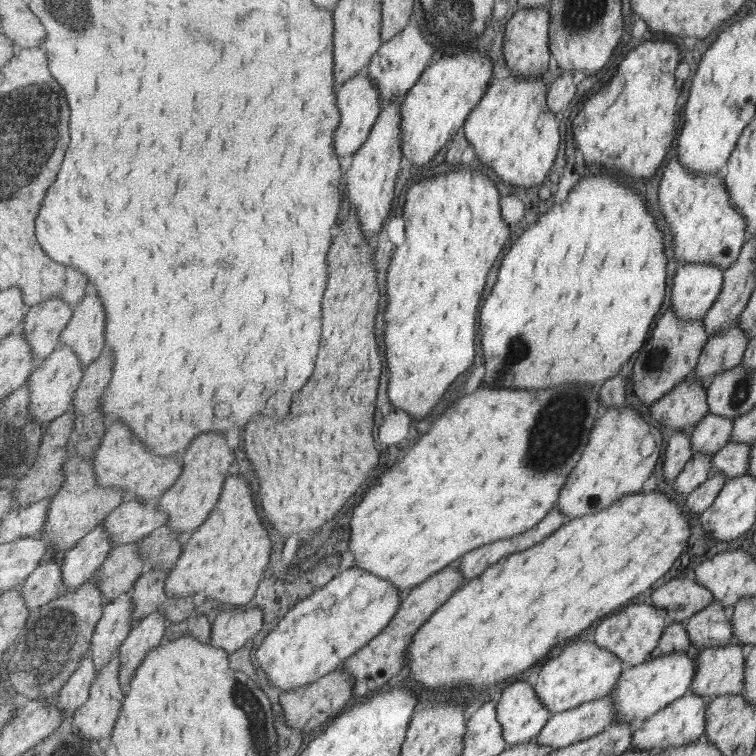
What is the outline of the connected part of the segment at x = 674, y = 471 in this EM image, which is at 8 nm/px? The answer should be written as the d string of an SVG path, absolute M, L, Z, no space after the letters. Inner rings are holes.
M691 430L675 431L668 440L662 464L663 477L667 479L667 483L676 480L693 457Z

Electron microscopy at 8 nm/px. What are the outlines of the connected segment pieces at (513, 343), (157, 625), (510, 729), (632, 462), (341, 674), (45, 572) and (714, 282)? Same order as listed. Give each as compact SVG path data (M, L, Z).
M587 176L574 186L567 198L558 206L553 206L547 214L543 214L525 234L517 234L517 240L512 244L504 256L499 268L497 282L484 300L480 310L479 334L485 354L485 378L483 386L513 386L513 388L555 388L569 382L583 382L583 384L605 384L613 376L617 376L635 352L639 352L650 338L651 326L657 314L663 308L667 298L667 254L665 254L665 236L659 230L655 218L643 204L641 196L633 190L634 185L623 182L621 178L613 176Z
M163 611L149 613L132 627L129 636L120 646L122 668L120 668L119 680L121 680L125 697L131 690L130 682L138 666L142 664L142 660L145 660L150 650L157 648L165 641L167 620Z
M522 680L507 685L502 691L498 714L503 726L503 739L508 746L535 740L553 716L539 699L535 686Z
M625 403L615 410L609 410L595 423L581 460L571 471L559 495L555 507L566 516L566 523L588 514L597 514L613 506L626 494L641 490L661 458L663 439L660 430L647 422L637 410L625 407Z
M343 668L313 682L305 687L293 691L282 692L280 696L281 707L285 711L287 724L296 729L301 736L313 734L313 730L322 729L334 718L339 717L349 704L352 703L355 690L355 677L349 675Z
M50 555L20 588L29 608L58 599L65 591L61 557Z
M681 264L672 284L672 308L682 320L703 319L722 293L726 270L715 265Z

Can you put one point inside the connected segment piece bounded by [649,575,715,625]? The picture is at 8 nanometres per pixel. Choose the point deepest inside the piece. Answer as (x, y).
(684, 597)

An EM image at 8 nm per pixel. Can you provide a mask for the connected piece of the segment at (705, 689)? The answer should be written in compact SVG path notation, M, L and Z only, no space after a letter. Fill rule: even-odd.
M737 640L723 647L711 647L700 650L698 654L698 670L691 692L707 699L717 699L723 695L744 693L747 680L746 653L747 646Z

